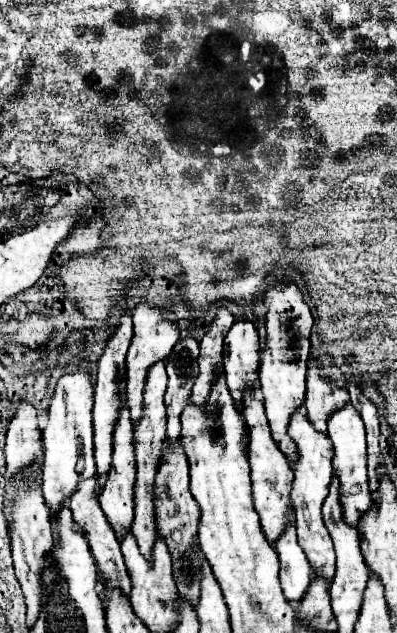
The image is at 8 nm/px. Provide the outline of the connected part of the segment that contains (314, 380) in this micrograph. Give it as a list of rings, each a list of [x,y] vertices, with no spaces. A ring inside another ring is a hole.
[[[310,360],[308,366],[308,390],[306,390],[306,412],[308,420],[318,432],[326,434],[328,418],[348,404],[348,390],[336,388],[334,382],[320,376],[320,360]]]

